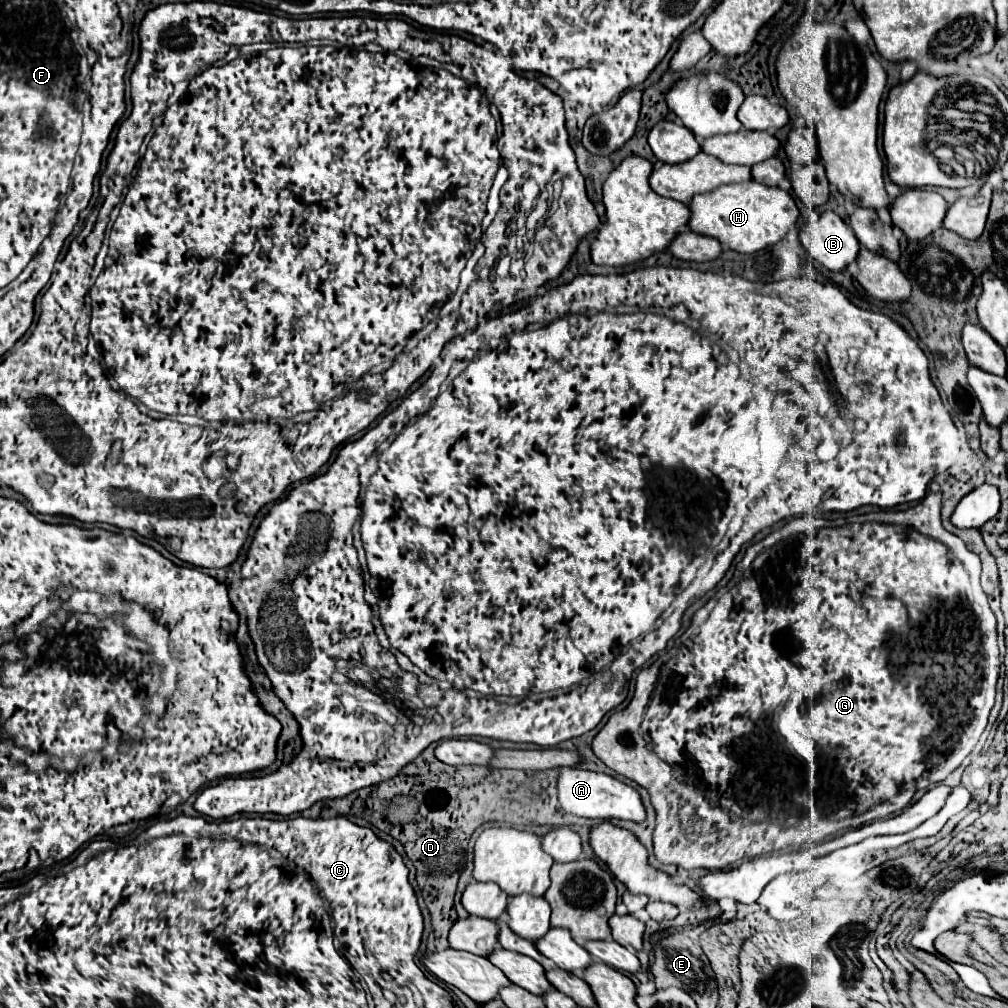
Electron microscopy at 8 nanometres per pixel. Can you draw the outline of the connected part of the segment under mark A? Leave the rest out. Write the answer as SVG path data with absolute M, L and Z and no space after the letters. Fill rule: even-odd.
M559 766L557 770L559 770L557 794L559 794L559 804L565 812L583 818L621 818L621 820L635 820L635 822L641 822L645 818L641 796L633 786L623 784L621 780L607 776L603 772L581 770L575 766L573 768Z

